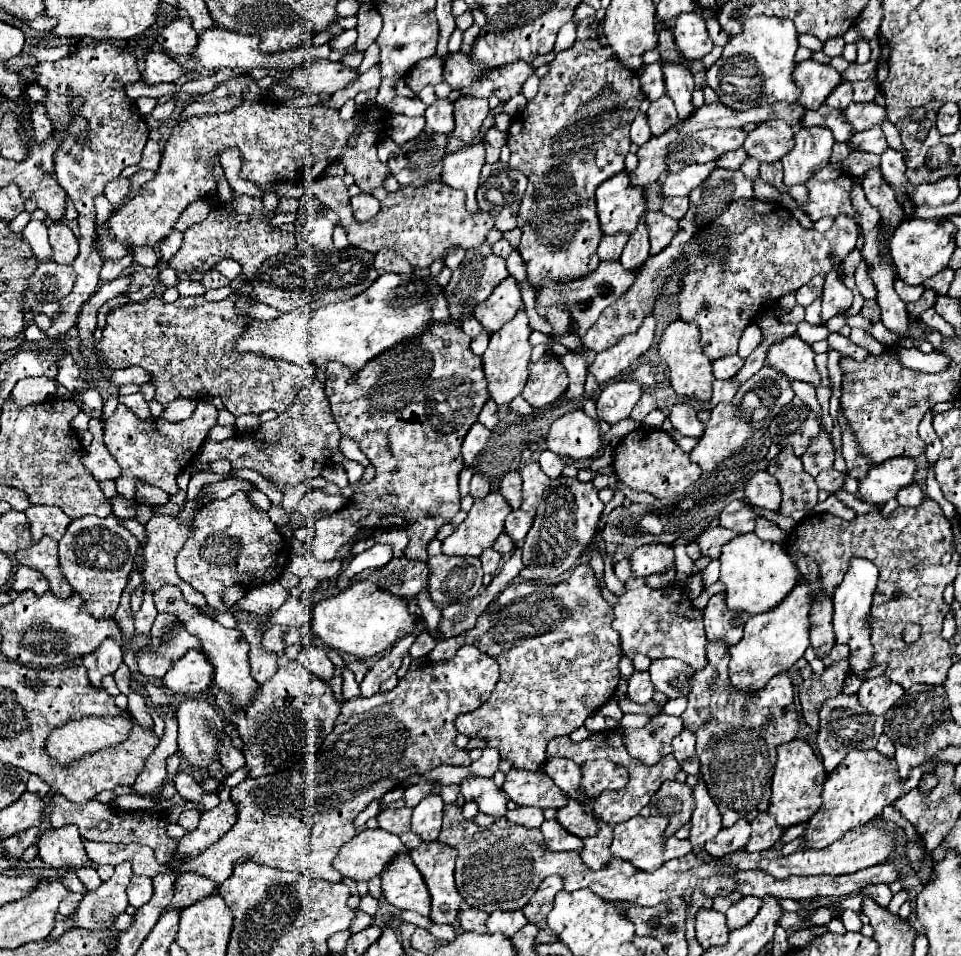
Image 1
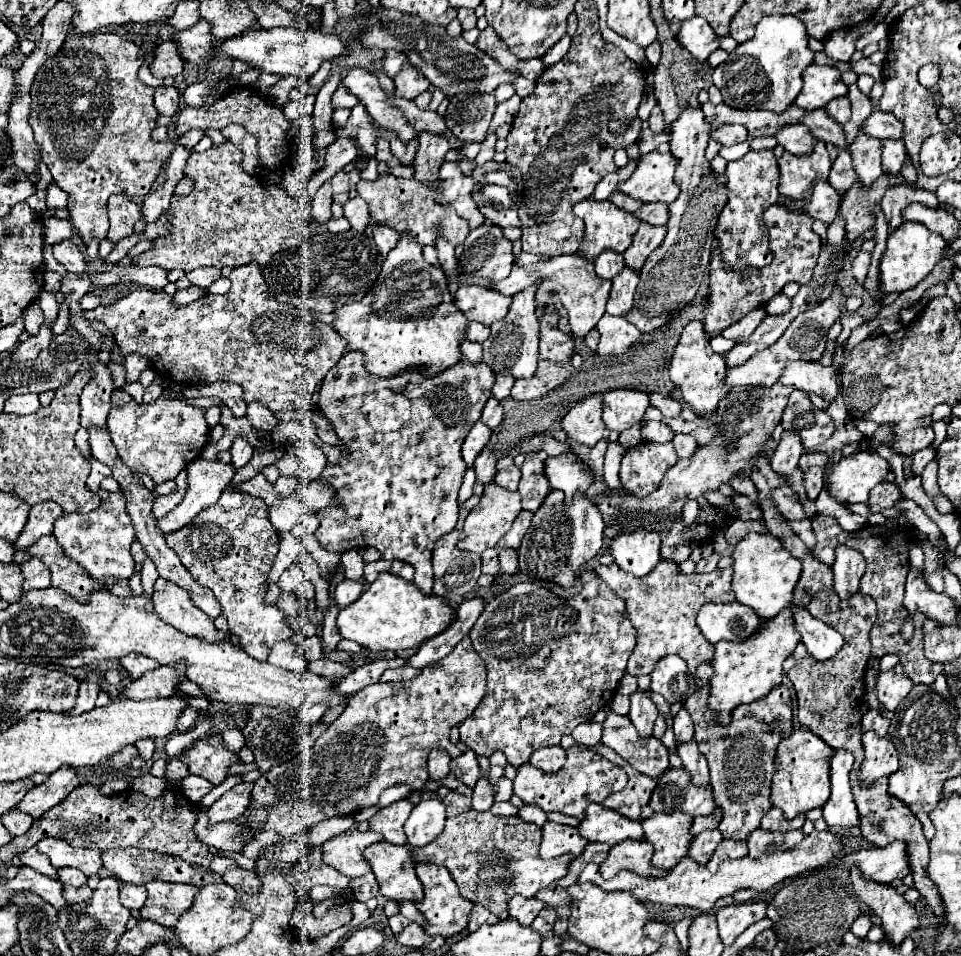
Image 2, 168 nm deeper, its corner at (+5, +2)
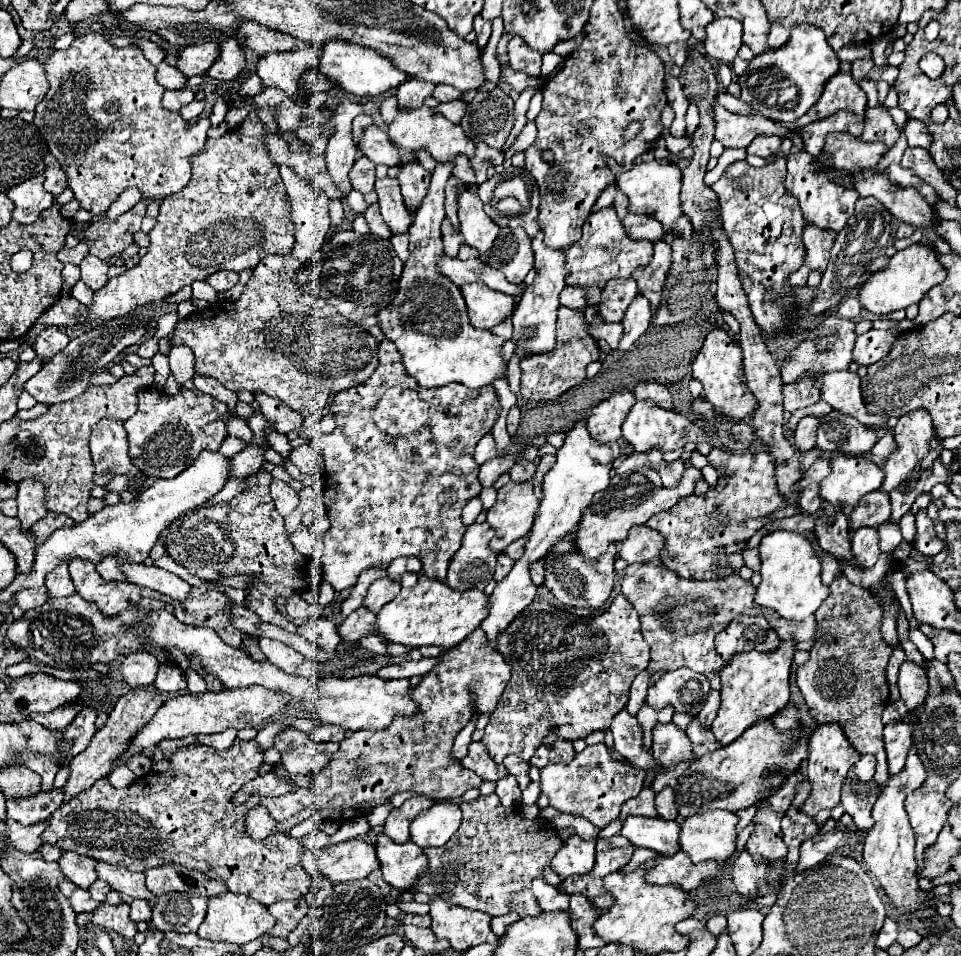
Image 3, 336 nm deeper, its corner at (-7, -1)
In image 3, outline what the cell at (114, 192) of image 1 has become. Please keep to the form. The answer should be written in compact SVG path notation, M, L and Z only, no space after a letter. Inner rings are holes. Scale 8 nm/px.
M140 200L132 210L118 216L114 222L90 222L90 226L84 232L84 240L74 246L62 246L58 250L57 258L66 264L78 266L88 254L94 254L102 260L122 254L134 240L134 232L140 230L142 218L146 216L146 202Z

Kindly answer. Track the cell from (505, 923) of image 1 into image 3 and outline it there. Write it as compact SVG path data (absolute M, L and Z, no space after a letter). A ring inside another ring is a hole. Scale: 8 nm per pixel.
M534 880L532 882L532 894L536 896L536 900L538 900L538 904L544 912L568 910L570 896L564 894L560 888L554 888L554 886L546 884L544 880Z

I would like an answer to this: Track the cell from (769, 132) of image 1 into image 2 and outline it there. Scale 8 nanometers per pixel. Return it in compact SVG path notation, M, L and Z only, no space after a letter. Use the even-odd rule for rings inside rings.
M784 125L778 129L778 133L774 137L776 137L778 145L784 147L784 151L788 151L792 155L810 153L812 141L814 141L814 137L808 133L808 129L804 129L804 125Z

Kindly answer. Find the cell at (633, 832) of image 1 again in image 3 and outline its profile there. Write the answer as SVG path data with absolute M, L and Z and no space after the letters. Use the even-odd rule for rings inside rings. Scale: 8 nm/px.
M712 810L690 816L682 822L680 848L690 860L726 862L736 854L738 816L728 810Z

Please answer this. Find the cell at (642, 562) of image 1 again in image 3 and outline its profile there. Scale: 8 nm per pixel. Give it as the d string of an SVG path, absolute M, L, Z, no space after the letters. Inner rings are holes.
M646 526L630 528L628 538L622 542L620 558L626 560L628 564L652 560L654 556L660 554L662 546L664 546L664 540L662 540L662 536L658 532L652 532Z

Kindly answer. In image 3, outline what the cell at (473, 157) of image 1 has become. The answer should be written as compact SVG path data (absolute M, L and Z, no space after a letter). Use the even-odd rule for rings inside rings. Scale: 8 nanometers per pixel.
M460 188L458 190L458 202L460 202L460 232L468 246L478 250L478 260L488 262L492 242L496 240L500 228L486 216L482 208L482 200L470 190Z

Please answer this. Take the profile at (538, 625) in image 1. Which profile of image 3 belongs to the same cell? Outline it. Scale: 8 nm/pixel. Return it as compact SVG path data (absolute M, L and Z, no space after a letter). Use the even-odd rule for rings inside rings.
M622 594L614 598L608 612L592 618L572 616L536 598L500 636L498 652L508 660L512 678L482 738L496 764L502 764L508 754L530 760L548 736L548 728L556 728L566 740L608 730L616 712L628 702L630 684L650 662L650 646L640 634L638 614ZM580 652L596 652L596 656L580 660Z

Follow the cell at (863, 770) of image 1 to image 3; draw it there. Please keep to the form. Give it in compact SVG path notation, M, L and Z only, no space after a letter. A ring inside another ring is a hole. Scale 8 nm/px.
M904 720L888 722L884 726L884 744L888 754L888 770L890 774L896 774L904 768L908 748L912 746L912 726Z

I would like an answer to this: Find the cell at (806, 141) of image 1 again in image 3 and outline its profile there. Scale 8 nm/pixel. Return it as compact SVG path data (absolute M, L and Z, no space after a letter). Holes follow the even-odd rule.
M804 150L798 154L788 154L786 162L788 162L788 174L786 174L784 186L798 200L798 204L804 212L804 220L822 230L840 232L840 228L844 228L848 216L852 216L852 212L854 212L854 202L858 200L858 192L854 188L828 180L828 176L824 176L822 170L816 170L818 166L814 164L814 156L808 156L808 152L804 152Z

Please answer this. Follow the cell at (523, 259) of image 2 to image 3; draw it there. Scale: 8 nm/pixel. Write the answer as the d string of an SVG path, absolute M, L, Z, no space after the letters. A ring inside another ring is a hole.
M604 208L600 212L590 214L586 224L582 226L582 238L576 246L568 250L568 286L578 288L598 288L604 290L606 282L612 278L630 278L632 270L638 266L646 266L652 260L652 242L644 240L628 240L624 236L624 228L616 216L614 208Z

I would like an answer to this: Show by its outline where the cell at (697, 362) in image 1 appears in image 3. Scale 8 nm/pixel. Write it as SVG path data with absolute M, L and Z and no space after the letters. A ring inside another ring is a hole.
M712 330L706 336L702 350L698 352L696 360L692 362L692 376L704 384L706 400L712 402L716 408L720 408L720 412L724 412L724 416L740 420L740 418L746 418L756 412L758 402L756 402L754 394L748 390L746 378L744 378L742 350L740 350L738 342L734 342L728 336L726 330Z

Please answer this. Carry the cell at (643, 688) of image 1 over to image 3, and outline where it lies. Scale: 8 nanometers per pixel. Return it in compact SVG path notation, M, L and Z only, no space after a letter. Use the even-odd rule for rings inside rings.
M656 724L652 730L652 754L658 764L664 768L676 768L686 760L694 760L692 742L688 740L686 732L670 724Z

